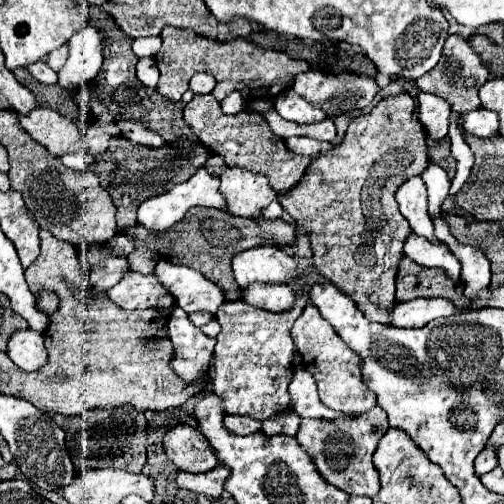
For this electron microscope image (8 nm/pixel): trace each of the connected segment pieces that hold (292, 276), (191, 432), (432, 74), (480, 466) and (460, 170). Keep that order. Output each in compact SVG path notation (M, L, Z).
M274 244L248 248L232 258L234 280L240 288L252 282L292 282L298 278L298 264Z
M178 424L164 434L166 456L184 472L208 472L218 464L218 458L198 428Z
M450 34L446 44L444 44L444 52L442 52L440 62L428 74L420 76L416 80L416 84L424 92L432 92L436 96L442 96L444 100L448 100L452 104L452 110L456 110L458 114L464 114L464 112L480 108L478 90L488 78L490 78L490 72L482 64L480 56L472 50L470 42L458 34Z
M484 448L484 450L478 454L476 464L474 464L478 476L482 476L482 474L494 470L496 466L498 466L498 458L496 458L496 452L494 452L492 448Z
M454 112L448 138L450 138L450 142L452 142L452 156L454 156L454 160L456 160L456 176L452 178L449 195L456 194L460 188L462 188L466 182L466 178L468 178L468 174L470 174L470 170L472 170L472 166L474 166L474 156L472 156L468 144L464 142L462 130L458 128L456 120L458 120L458 114Z

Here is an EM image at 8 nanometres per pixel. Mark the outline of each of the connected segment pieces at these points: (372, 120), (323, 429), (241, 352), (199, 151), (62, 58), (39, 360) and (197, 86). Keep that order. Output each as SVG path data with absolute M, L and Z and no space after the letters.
M406 92L382 98L368 114L362 114L348 124L346 136L340 144L316 157L308 166L304 182L278 196L280 204L296 220L296 224L310 232L314 268L320 270L344 294L348 294L368 320L386 326L392 324L388 322L388 310L392 310L396 304L394 280L400 258L404 256L402 246L406 236L412 232L408 220L398 210L394 194L400 184L412 176L420 176L430 164L426 134L418 118L414 118L414 108L416 102Z
M376 406L368 414L360 414L358 418L352 418L352 420L340 418L336 422L326 422L326 420L302 418L296 438L298 438L300 446L306 448L314 456L314 462L320 468L320 474L330 484L338 486L340 490L344 490L348 494L374 496L380 490L380 484L368 482L368 480L372 480L372 474L374 476L378 474L374 470L372 457L380 438L388 428L390 428L390 424L388 424L384 410L380 406Z
M304 290L296 292L296 306L286 312L268 312L264 308L250 306L246 302L224 302L216 320L220 324L220 334L216 350L214 350L214 378L212 390L224 402L226 414L252 416L256 420L268 420L280 412L292 408L288 384L294 376L294 342L290 338L290 330L294 320L302 314L308 302L308 294Z
M120 136L112 138L110 146L106 148L104 154L100 154L100 158L102 158L102 184L106 186L118 208L116 212L118 230L124 232L126 228L136 224L136 210L140 202L164 194L176 184L188 180L198 168L206 164L206 158L210 154L212 150L208 150L198 140L190 140L190 138L180 138L180 142L168 142L162 144L160 148L142 146Z
M66 44L60 46L60 48L56 48L54 52L50 52L50 54L46 56L46 62L48 62L48 66L50 66L54 72L58 72L58 70L64 66L66 60L68 60L68 46L66 46Z
M30 328L16 330L16 334L12 334L12 338L8 338L6 354L10 356L10 360L16 366L20 366L26 372L42 368L48 358L42 334L36 330L30 330Z
M196 74L192 80L190 80L190 90L194 90L194 94L208 94L212 92L216 86L216 80L212 74Z

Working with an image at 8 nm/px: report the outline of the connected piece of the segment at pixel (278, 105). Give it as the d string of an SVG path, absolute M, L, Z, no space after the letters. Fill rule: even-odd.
M292 90L280 94L274 102L274 108L280 116L284 116L286 120L294 120L298 124L312 124L326 118L326 114L320 108L308 104L308 100L296 96L296 92Z

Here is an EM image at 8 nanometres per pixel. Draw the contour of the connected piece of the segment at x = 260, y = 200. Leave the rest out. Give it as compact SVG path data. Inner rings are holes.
M226 168L220 174L220 192L228 202L226 210L244 218L258 218L276 200L276 190L272 190L268 178L244 168Z

